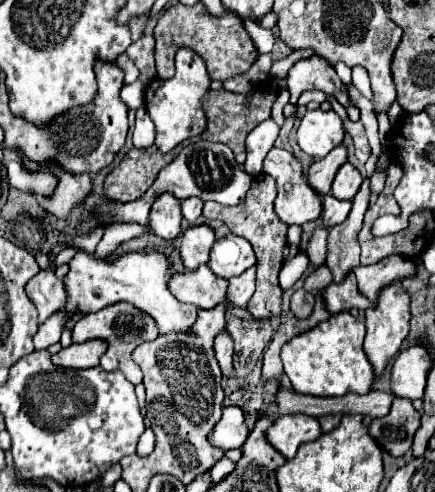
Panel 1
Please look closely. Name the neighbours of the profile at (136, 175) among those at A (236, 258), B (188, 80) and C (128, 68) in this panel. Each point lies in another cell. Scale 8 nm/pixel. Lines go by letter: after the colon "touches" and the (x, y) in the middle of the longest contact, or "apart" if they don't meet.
A: apart
B: touches (168, 152)
C: apart

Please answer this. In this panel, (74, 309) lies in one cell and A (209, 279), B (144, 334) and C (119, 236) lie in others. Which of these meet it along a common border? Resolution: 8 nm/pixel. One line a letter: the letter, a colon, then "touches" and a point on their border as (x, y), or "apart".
A: touches (176, 297)
B: touches (134, 306)
C: touches (99, 256)

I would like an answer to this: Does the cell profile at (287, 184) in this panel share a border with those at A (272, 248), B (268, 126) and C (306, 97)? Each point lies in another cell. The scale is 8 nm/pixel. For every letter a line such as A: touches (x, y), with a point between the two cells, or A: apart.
A: touches (275, 198)
B: touches (264, 159)
C: apart

